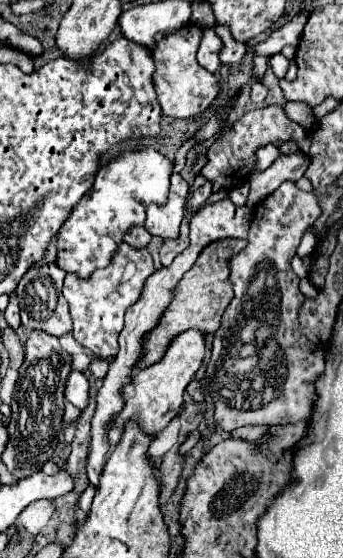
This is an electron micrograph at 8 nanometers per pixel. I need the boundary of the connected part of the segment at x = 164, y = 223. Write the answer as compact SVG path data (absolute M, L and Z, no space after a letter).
M180 173L172 175L172 185L166 205L150 205L146 211L144 227L162 239L178 237L178 227L184 219L184 205L188 195L188 183Z

